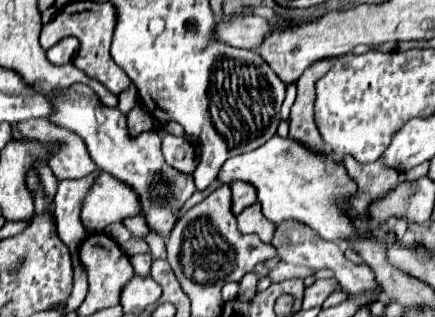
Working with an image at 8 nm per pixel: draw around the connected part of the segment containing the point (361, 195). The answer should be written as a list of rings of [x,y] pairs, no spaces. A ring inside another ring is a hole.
[[[345,156],[343,162],[347,174],[359,184],[357,194],[351,198],[351,206],[358,215],[365,218],[369,218],[369,206],[373,202],[385,198],[385,194],[389,194],[393,186],[401,184],[401,172],[381,166],[381,160],[373,164],[361,164],[353,156]]]

